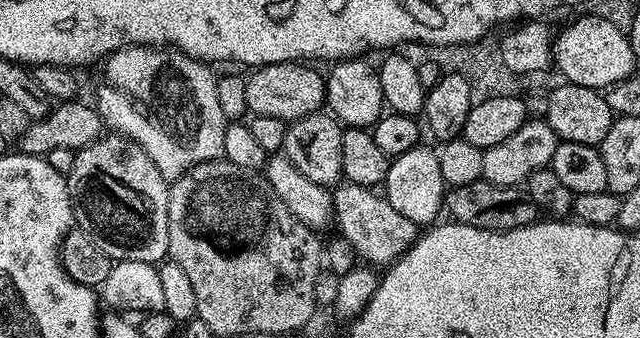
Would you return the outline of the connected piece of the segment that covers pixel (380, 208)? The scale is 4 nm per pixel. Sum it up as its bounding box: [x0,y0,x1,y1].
[332,183,419,267]

